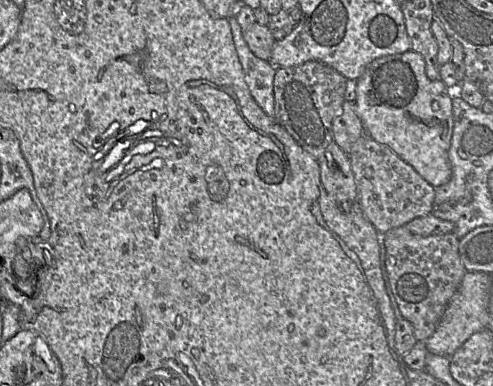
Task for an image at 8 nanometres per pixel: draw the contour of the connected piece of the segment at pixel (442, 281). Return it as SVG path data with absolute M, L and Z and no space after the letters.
M405 226L391 229L381 237L386 249L389 282L399 310L403 318L412 324L417 341L425 342L435 332L445 309L467 272L459 255L459 239L452 232L423 237L411 233Z

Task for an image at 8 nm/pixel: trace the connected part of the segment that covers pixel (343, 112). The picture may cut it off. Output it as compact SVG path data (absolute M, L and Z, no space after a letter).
M344 101L332 123L333 141L349 155L353 144L365 133L355 101Z

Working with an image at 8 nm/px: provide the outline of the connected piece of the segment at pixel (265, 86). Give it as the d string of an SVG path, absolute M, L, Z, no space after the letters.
M235 16L228 18L228 21L249 92L264 113L272 119L275 117L273 80L276 68L251 52Z

